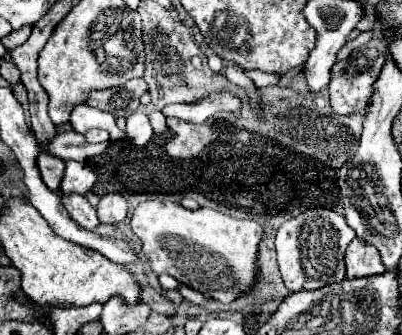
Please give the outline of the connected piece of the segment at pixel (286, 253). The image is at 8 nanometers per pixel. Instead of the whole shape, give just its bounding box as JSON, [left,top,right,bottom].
[276,207,356,291]

